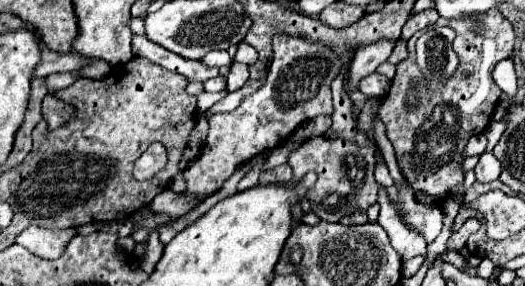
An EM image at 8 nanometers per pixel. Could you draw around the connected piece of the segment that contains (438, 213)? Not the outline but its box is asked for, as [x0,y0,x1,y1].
[398,180,442,242]

